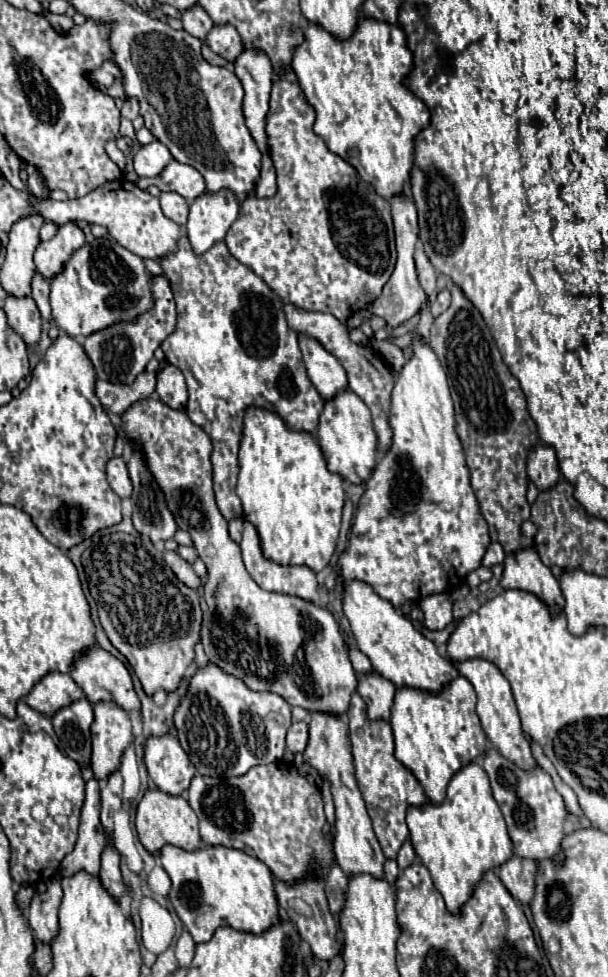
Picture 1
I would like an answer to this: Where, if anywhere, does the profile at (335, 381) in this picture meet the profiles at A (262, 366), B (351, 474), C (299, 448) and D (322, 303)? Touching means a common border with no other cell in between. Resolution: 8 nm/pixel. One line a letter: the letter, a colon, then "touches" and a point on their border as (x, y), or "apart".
A: touches (306, 370)
B: touches (336, 394)
C: apart
D: apart

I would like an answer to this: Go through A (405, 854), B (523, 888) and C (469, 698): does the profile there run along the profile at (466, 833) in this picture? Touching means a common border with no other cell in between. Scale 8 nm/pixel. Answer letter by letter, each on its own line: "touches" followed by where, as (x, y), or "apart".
A: touches (413, 847)
B: touches (504, 861)
C: touches (450, 780)

